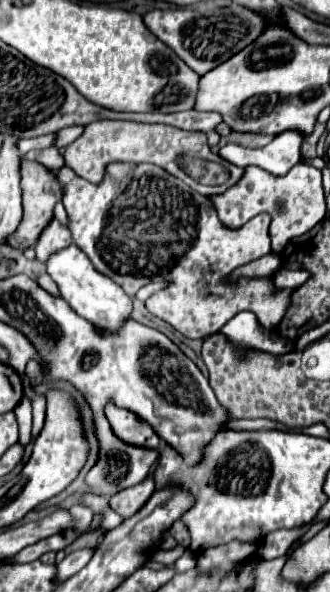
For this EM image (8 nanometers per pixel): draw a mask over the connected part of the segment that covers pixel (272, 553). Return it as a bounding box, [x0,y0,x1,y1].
[258,525,310,559]

